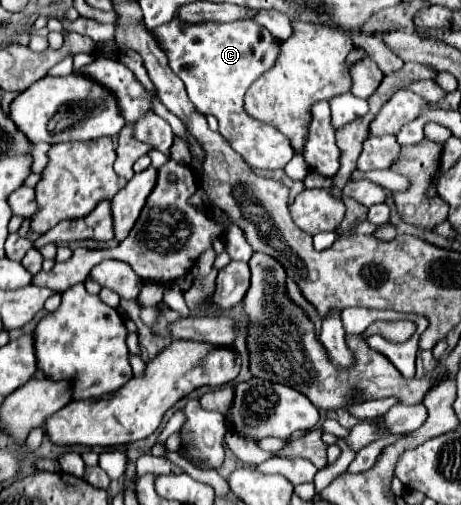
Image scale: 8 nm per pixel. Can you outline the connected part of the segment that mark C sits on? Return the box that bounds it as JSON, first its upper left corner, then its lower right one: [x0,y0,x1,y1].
[154,18,294,170]

